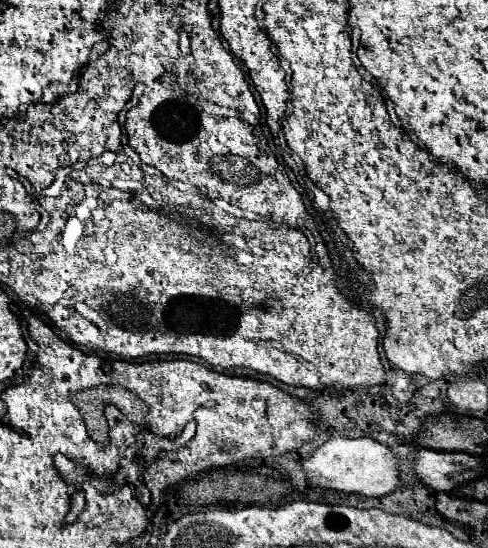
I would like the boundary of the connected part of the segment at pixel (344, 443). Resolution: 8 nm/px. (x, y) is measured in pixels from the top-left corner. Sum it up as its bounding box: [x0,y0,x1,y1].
[302,438,398,496]

